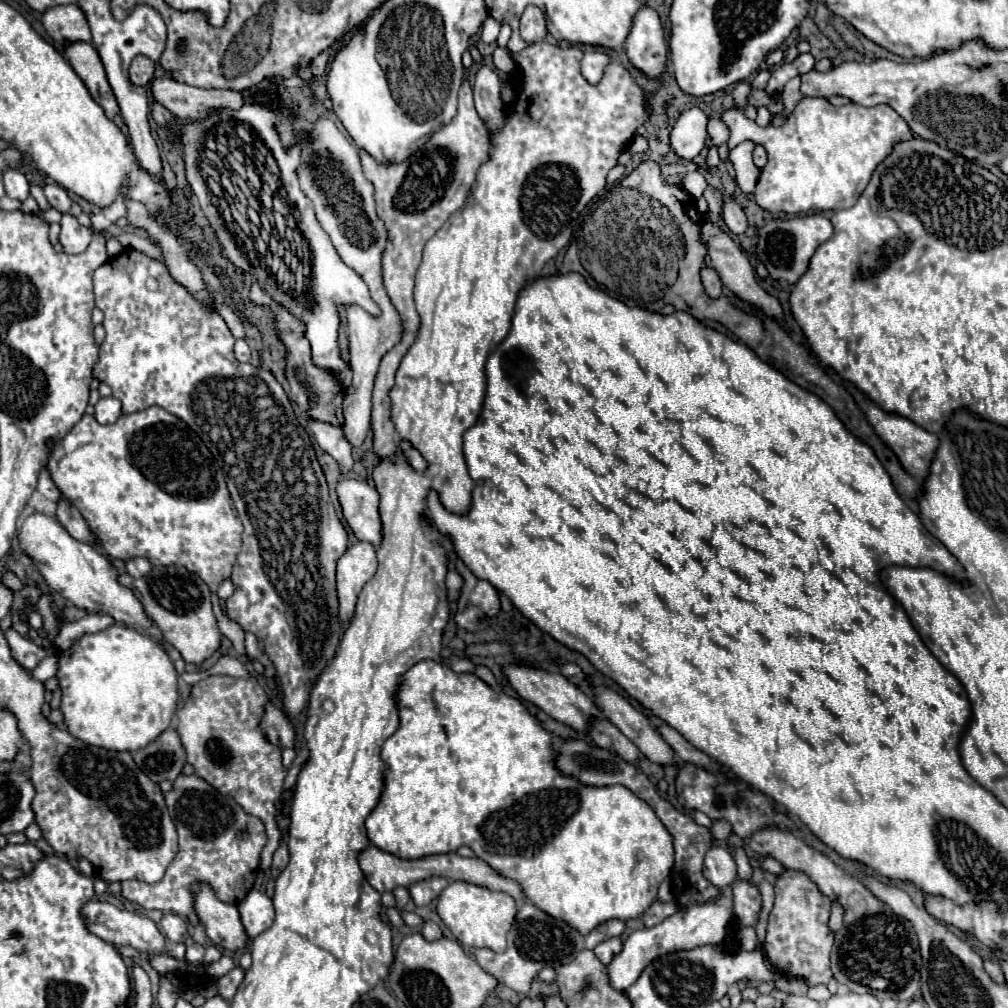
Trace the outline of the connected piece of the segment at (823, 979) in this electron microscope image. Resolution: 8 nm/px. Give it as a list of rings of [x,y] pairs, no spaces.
[[[786,870],[774,884],[776,900],[766,926],[764,952],[772,966],[792,978],[802,978],[808,986],[828,984],[830,972],[830,950],[834,944],[834,934],[828,930],[830,900],[820,894],[820,890],[796,870]]]

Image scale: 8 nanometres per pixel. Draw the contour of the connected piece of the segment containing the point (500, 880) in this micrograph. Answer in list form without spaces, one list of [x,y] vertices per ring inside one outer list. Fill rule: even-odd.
[[[376,846],[366,848],[364,852],[360,852],[360,868],[366,876],[366,880],[370,882],[372,888],[376,888],[378,892],[390,892],[396,886],[410,886],[418,880],[426,880],[432,876],[442,876],[448,880],[464,880],[464,882],[472,882],[478,886],[486,886],[490,890],[502,890],[506,894],[510,894],[514,900],[522,898],[522,888],[520,884],[516,884],[510,878],[504,878],[500,874],[496,874],[488,864],[484,864],[478,858],[462,858],[458,854],[434,854],[434,856],[424,856],[424,858],[416,858],[416,860],[402,860],[390,852],[384,852]]]

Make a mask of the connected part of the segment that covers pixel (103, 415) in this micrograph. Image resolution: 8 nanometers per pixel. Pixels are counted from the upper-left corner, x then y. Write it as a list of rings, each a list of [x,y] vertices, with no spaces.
[[[108,396],[108,398],[100,398],[98,404],[94,406],[94,418],[100,422],[100,424],[114,424],[122,414],[122,404]]]

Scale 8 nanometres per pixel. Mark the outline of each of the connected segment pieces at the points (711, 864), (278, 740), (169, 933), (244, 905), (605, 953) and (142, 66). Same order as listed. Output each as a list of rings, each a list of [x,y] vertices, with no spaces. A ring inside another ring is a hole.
[[[712,846],[704,856],[704,876],[720,890],[736,880],[736,864],[732,854],[722,846]]]
[[[272,702],[266,708],[266,716],[264,716],[262,728],[264,728],[264,734],[266,734],[268,742],[278,746],[280,750],[294,746],[294,728],[292,728],[292,722]]]
[[[172,912],[162,916],[160,930],[166,934],[166,938],[170,942],[182,942],[182,940],[188,938],[188,928],[186,928],[184,918],[180,918],[178,914],[172,914]]]
[[[258,890],[248,892],[248,896],[238,904],[238,912],[250,940],[256,938],[260,932],[264,932],[274,920],[272,900]]]
[[[608,938],[608,940],[604,940],[602,944],[598,944],[596,948],[594,948],[594,954],[598,956],[598,960],[602,962],[602,964],[610,964],[612,962],[612,958],[620,952],[620,948],[622,948],[624,944],[622,944],[622,938]]]
[[[136,56],[132,66],[130,66],[130,80],[132,84],[138,84],[138,86],[146,86],[150,84],[150,80],[154,78],[154,62],[144,58],[144,56]]]

